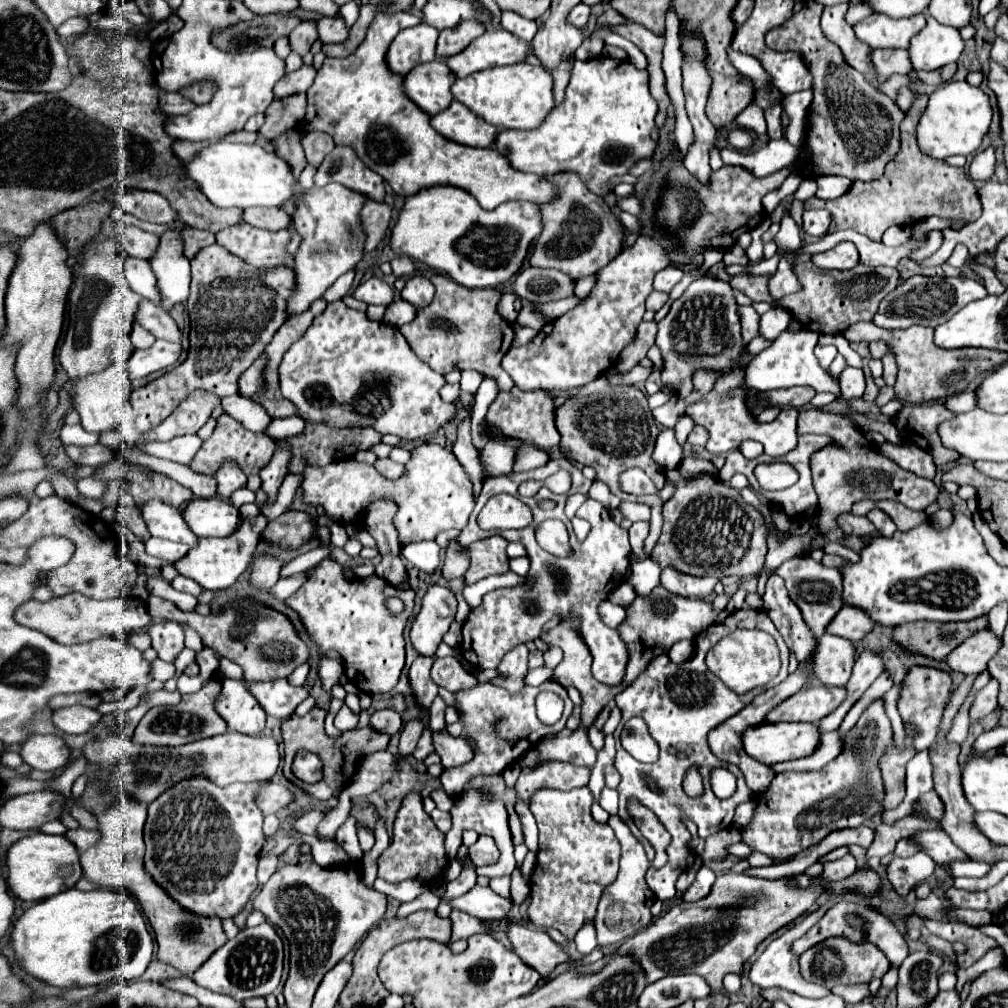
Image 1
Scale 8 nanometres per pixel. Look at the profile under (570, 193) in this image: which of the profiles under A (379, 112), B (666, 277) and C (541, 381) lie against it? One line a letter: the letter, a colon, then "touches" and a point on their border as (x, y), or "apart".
A: touches (557, 192)
B: apart
C: touches (609, 261)

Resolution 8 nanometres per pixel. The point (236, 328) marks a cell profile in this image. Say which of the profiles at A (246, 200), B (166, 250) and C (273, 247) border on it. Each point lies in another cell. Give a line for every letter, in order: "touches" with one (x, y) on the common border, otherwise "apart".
A: apart
B: touches (190, 281)
C: touches (247, 261)

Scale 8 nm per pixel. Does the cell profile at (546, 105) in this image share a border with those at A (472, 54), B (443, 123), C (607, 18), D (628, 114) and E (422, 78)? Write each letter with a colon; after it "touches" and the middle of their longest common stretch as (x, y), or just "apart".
A: touches (489, 68)
B: touches (476, 114)
C: apart
D: touches (530, 128)
E: touches (450, 89)

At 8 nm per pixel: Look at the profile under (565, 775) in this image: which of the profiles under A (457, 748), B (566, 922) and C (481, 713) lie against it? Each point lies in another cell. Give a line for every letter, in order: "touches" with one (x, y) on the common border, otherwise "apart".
A: apart
B: touches (556, 789)
C: touches (525, 753)

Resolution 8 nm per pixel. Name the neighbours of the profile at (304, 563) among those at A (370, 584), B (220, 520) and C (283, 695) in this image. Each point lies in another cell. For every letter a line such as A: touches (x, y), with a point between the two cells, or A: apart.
A: touches (319, 563)
B: apart
C: apart

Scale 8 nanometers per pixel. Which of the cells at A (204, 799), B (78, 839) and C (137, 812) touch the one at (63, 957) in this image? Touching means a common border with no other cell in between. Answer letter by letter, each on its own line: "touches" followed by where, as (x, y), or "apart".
A: apart
B: apart
C: touches (129, 894)

